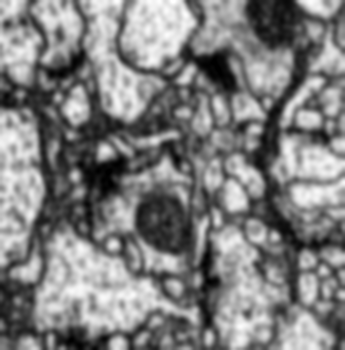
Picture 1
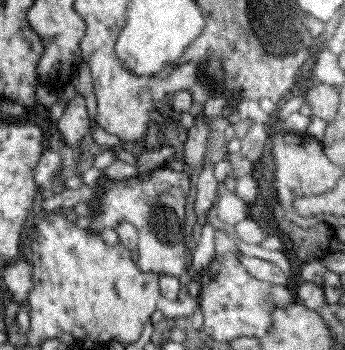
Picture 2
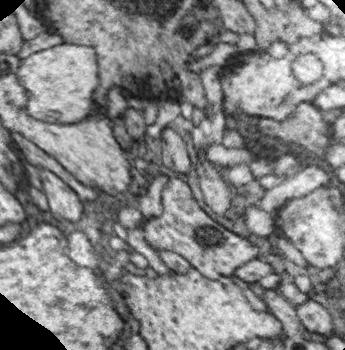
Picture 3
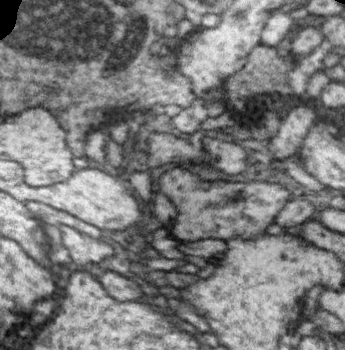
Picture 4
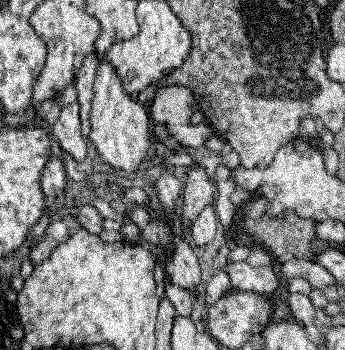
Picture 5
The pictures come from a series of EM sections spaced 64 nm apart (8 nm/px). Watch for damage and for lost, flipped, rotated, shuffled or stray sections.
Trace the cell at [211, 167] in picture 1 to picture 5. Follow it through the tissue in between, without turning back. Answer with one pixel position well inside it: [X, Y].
[204, 231]

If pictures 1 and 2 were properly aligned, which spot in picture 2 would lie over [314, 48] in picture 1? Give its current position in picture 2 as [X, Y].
[313, 54]

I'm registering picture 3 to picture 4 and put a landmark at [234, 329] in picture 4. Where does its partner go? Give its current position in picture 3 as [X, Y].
[156, 332]

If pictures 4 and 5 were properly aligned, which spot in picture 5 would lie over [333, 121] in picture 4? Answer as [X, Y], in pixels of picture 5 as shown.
[278, 307]

